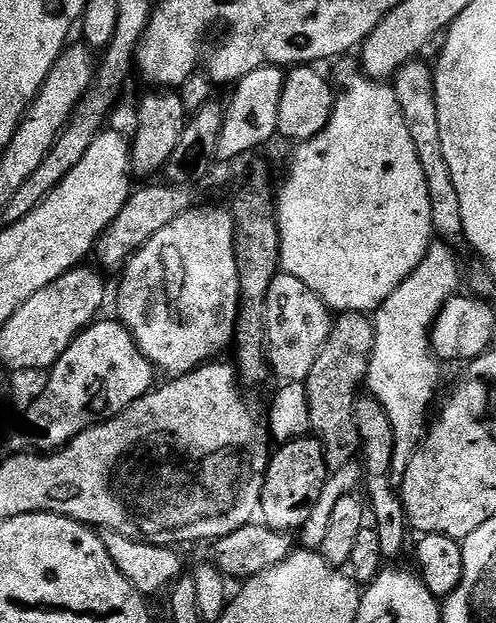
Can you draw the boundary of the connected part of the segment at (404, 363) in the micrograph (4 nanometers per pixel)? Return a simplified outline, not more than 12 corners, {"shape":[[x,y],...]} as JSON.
{"shape":[[445,243],[372,314],[367,389],[407,471],[439,359],[429,330],[458,292]]}

